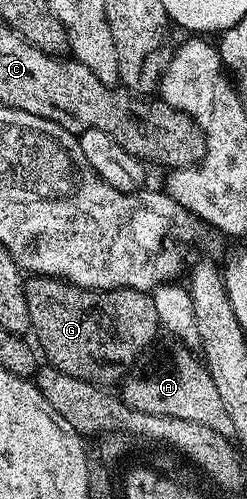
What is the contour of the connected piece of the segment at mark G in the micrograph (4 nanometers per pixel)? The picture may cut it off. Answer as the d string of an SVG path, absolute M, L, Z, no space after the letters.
M33 275L26 280L25 283L25 298L27 299L27 315L29 316L29 323L31 326L32 336L37 336L37 341L41 344L40 352L43 354L45 352L45 357L50 366L52 368L58 369L59 371L63 371L67 375L71 375L72 377L78 377L79 379L83 379L84 381L92 381L94 383L106 383L105 381L114 381L114 383L120 382L122 378L124 378L125 374L129 372L130 369L133 368L138 357L141 356L142 353L146 352L158 340L157 333L159 334L159 315L155 315L155 303L153 302L152 296L149 293L144 293L143 291L139 291L138 289L80 289L77 285L70 285L68 281L60 278L60 277L46 277L44 275Z

